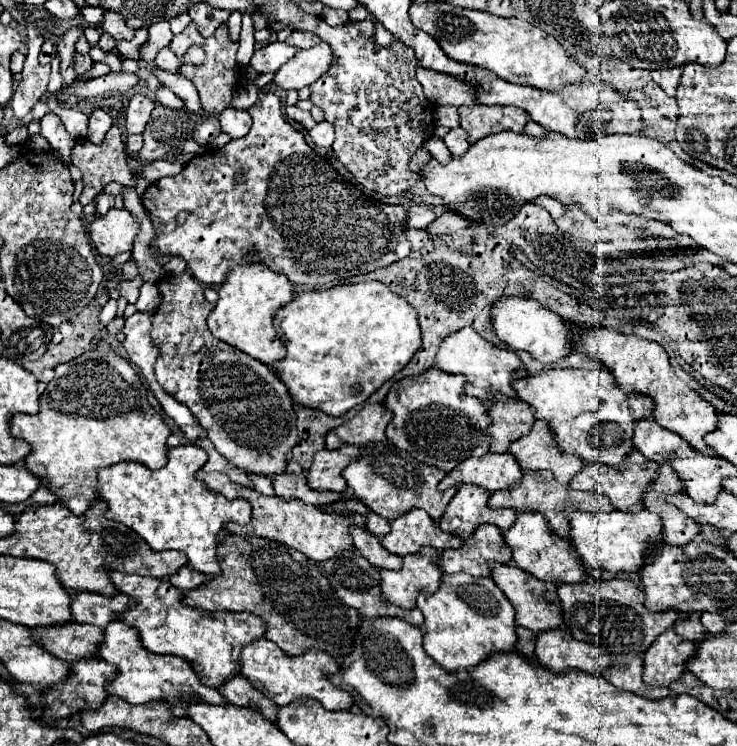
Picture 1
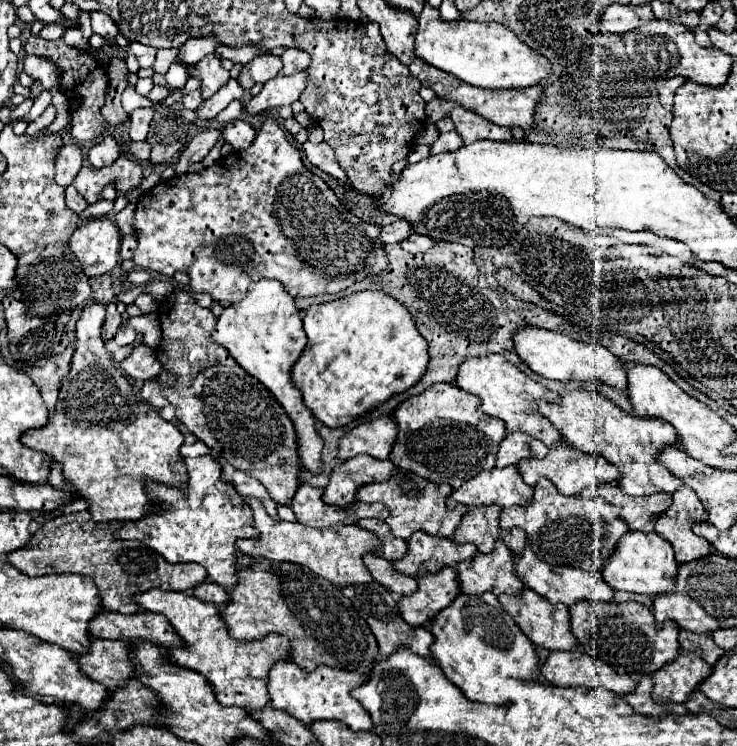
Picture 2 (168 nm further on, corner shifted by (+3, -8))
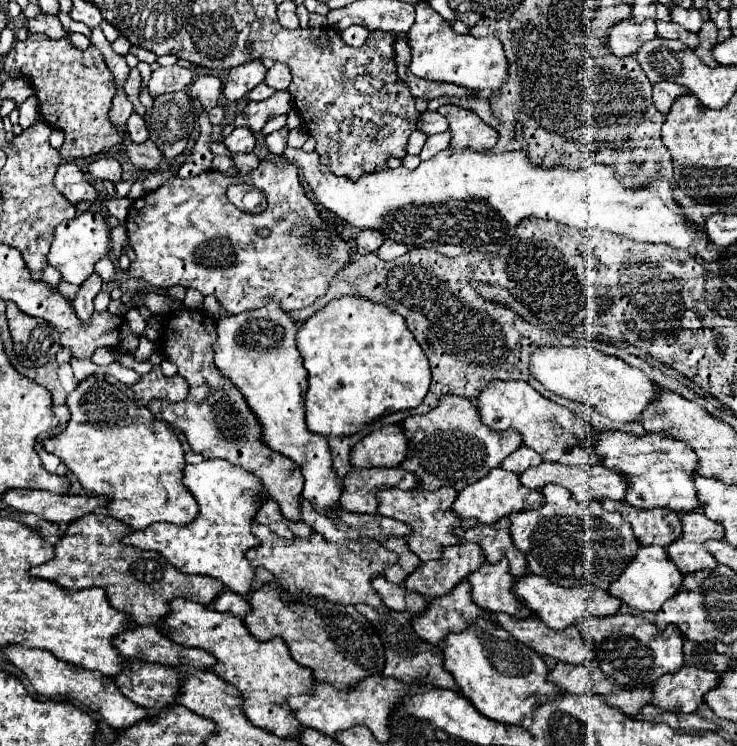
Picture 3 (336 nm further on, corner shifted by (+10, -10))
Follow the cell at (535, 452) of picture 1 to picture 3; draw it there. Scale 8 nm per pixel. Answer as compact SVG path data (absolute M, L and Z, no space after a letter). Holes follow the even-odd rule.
M543 461L537 467L531 467L529 471L523 471L519 475L519 481L529 487L529 489L541 489L547 483L557 483L561 487L567 487L569 493L577 499L577 501L587 501L587 499L615 499L615 501L623 501L625 497L625 479L623 475L619 475L617 471L611 471L603 465L593 465L593 467L569 467L569 465L561 465L561 463L549 463Z

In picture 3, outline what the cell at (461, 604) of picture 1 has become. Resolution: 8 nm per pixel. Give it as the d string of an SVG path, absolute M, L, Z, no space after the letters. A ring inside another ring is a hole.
M489 611L479 615L477 621L461 633L449 633L441 647L443 667L455 677L461 695L467 697L479 713L493 721L519 725L521 719L535 707L535 697L557 693L557 687L547 681L547 667L543 659L491 621Z

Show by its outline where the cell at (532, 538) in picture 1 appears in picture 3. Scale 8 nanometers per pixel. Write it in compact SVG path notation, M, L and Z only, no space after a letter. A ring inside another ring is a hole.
M525 573L521 577L515 579L515 585L513 585L513 591L517 593L517 597L521 597L525 601L525 605L535 611L547 627L551 629L565 629L585 617L603 617L603 615L613 615L619 611L619 605L621 601L613 595L609 595L607 591L603 589L597 589L597 587L561 587L561 585L555 585L555 583L549 583L549 579L541 577L541 575L533 575L533 573Z

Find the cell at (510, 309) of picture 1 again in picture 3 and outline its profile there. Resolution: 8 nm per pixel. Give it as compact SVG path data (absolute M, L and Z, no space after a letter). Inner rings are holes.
M537 347L531 355L529 373L549 391L581 401L613 421L639 421L641 411L657 397L655 383L623 359L603 355L591 347Z

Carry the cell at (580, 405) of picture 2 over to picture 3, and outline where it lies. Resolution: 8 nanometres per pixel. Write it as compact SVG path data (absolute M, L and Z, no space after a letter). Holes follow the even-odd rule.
M599 431L593 435L593 449L597 455L601 455L601 463L617 473L621 473L627 481L627 495L625 501L633 507L641 509L653 509L653 507L669 507L677 513L681 511L691 511L699 507L697 501L697 491L693 487L693 473L695 473L695 463L697 455L685 441L677 441L669 437L665 431L659 433L645 433L641 437L627 433L627 431Z

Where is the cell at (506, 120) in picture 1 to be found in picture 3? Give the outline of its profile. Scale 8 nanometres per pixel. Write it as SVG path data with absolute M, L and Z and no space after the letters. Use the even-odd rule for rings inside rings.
M443 105L439 107L439 113L445 115L445 119L449 121L449 131L453 135L451 139L453 149L473 147L477 151L485 151L495 147L497 131L489 127L477 113L461 109L457 105Z

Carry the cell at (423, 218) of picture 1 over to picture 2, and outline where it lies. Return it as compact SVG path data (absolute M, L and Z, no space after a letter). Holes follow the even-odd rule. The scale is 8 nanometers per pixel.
M398 219L398 221L382 227L382 231L380 231L380 243L382 243L382 245L400 243L400 241L404 241L404 239L410 237L410 231L412 231L412 229L408 229L408 221L400 221L400 219Z

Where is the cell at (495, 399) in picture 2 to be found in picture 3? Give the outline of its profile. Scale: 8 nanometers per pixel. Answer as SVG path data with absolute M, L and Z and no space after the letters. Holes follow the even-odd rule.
M489 381L477 395L475 407L481 415L481 421L493 431L513 429L523 437L523 443L535 449L547 461L559 461L565 465L591 467L601 463L601 457L593 449L583 449L577 439L587 439L591 443L593 427L579 419L569 409L557 405L555 401L543 397L525 381Z

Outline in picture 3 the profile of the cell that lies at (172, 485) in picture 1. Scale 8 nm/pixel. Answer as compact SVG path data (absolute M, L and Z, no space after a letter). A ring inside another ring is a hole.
M205 459L197 465L187 463L185 475L187 489L199 503L197 517L187 525L153 523L143 531L125 535L121 541L125 545L153 549L183 573L215 577L227 589L247 595L251 591L253 567L245 559L245 551L249 547L257 547L257 537L251 533L251 523L257 513L255 499L259 499L261 481L249 471L221 459Z

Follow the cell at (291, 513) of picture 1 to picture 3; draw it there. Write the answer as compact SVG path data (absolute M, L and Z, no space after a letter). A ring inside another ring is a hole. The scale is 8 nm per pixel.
M253 523L253 535L259 537L259 545L255 549L249 549L245 557L251 563L263 565L267 571L275 575L275 579L283 587L281 597L285 601L290 601L288 596L294 597L296 591L307 591L311 595L325 597L333 603L343 603L343 605L365 603L371 607L379 607L381 599L371 587L371 577L383 573L387 565L397 561L397 555L381 547L377 541L367 541L367 543L347 541L339 545L339 543L327 541L319 533L311 533L305 539L295 537L293 541L285 541L273 535L269 527L259 525L259 523Z

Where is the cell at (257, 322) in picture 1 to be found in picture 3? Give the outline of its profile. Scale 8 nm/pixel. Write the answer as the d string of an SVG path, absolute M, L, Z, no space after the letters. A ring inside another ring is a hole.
M269 299L263 307L253 309L253 311L243 311L239 315L223 315L217 321L217 341L213 343L215 351L215 365L219 371L229 377L235 387L245 395L249 407L255 411L263 425L263 443L269 445L271 449L287 455L293 459L305 477L305 487L303 487L303 497L315 505L317 511L327 511L335 509L339 495L341 495L341 479L335 475L333 465L331 465L331 453L327 439L311 433L305 425L305 407L303 407L303 395L307 391L307 371L303 367L301 353L297 351L295 343L295 333L297 325L289 317L287 311L281 311L281 305Z

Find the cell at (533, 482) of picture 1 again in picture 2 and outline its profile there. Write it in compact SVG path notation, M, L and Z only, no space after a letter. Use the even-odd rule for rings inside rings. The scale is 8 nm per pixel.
M542 477L534 487L534 497L528 505L510 507L502 511L500 525L504 529L524 529L528 535L528 545L540 561L588 571L602 571L602 565L614 553L614 549L608 551L604 547L614 547L616 541L628 533L628 525L620 519L618 507L608 505L606 501L602 501L602 497L566 497L546 477Z

